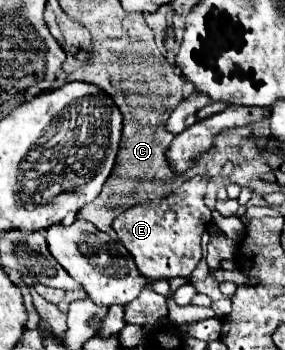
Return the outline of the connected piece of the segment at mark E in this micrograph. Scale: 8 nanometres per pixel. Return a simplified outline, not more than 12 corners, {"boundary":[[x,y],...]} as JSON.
{"boundary":[[206,183],[124,211],[120,243],[142,277],[186,277],[220,235]]}

